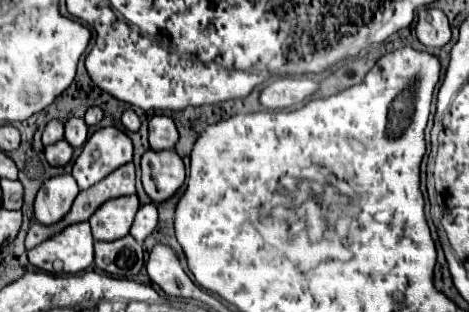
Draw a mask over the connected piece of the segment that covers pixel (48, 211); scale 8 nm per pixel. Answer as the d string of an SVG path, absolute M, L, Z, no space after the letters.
M59 174L49 178L35 198L37 222L55 224L57 220L61 220L69 212L77 194L79 186L71 174Z

